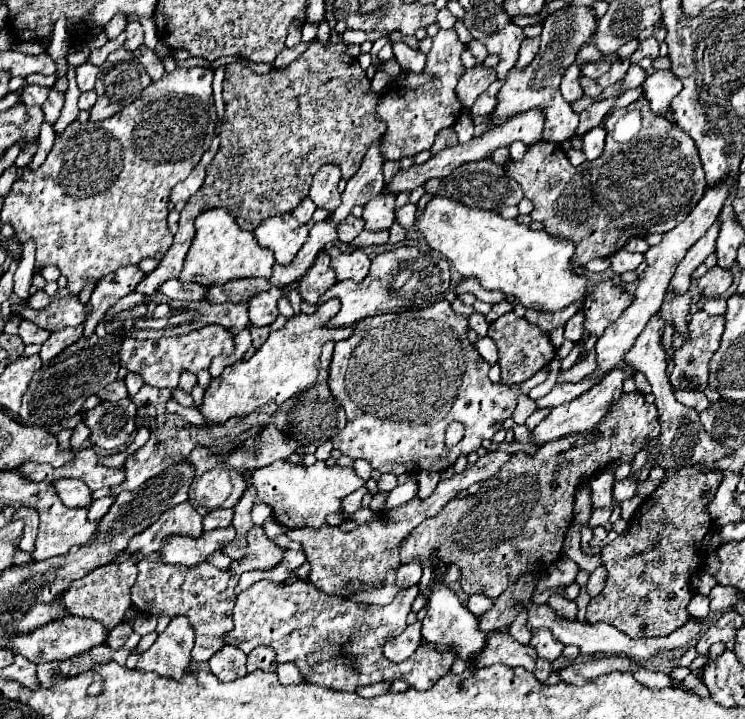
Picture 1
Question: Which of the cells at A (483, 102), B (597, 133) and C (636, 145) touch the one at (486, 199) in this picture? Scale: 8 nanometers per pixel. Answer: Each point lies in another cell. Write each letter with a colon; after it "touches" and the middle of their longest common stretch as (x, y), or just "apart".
A: apart
B: apart
C: touches (515, 180)

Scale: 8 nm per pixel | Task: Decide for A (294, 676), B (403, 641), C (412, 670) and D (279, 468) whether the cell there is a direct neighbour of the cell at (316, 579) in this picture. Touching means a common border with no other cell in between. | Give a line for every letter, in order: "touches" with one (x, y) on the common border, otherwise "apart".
A: apart
B: apart
C: touches (350, 598)
D: touches (300, 527)

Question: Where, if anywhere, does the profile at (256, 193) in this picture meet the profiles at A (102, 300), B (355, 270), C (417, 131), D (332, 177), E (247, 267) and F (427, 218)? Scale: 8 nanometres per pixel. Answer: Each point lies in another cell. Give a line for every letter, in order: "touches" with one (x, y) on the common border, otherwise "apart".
A: touches (139, 281)
B: apart
C: touches (379, 116)
D: touches (320, 168)
E: touches (195, 230)
F: apart

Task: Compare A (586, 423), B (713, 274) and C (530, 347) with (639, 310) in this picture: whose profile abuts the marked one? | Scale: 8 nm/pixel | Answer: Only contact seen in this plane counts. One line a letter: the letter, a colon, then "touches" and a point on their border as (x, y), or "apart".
A: touches (608, 371)
B: apart
C: apart

